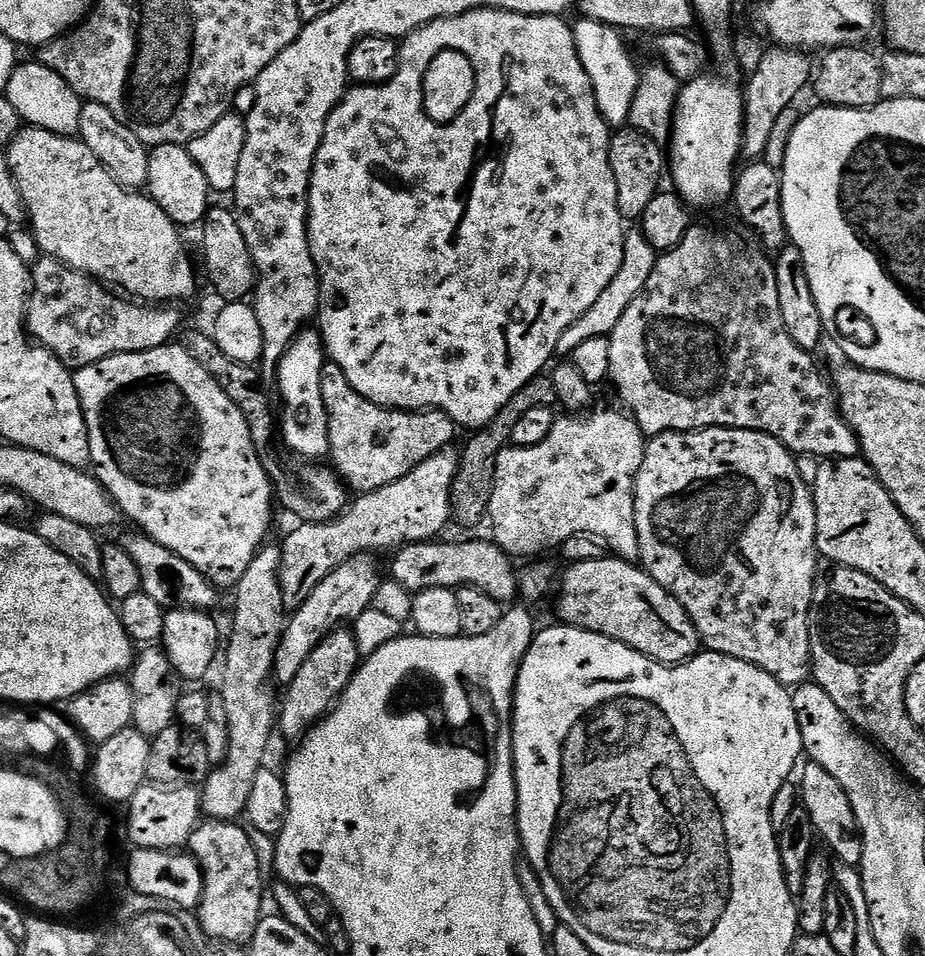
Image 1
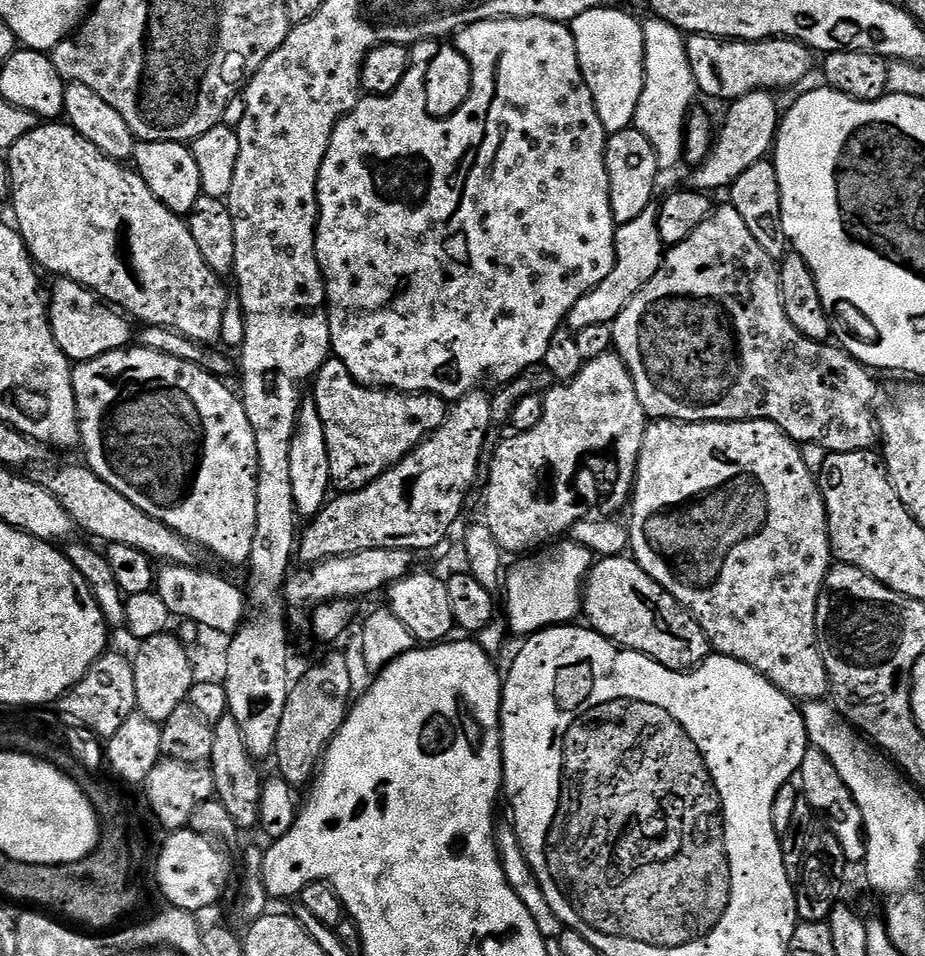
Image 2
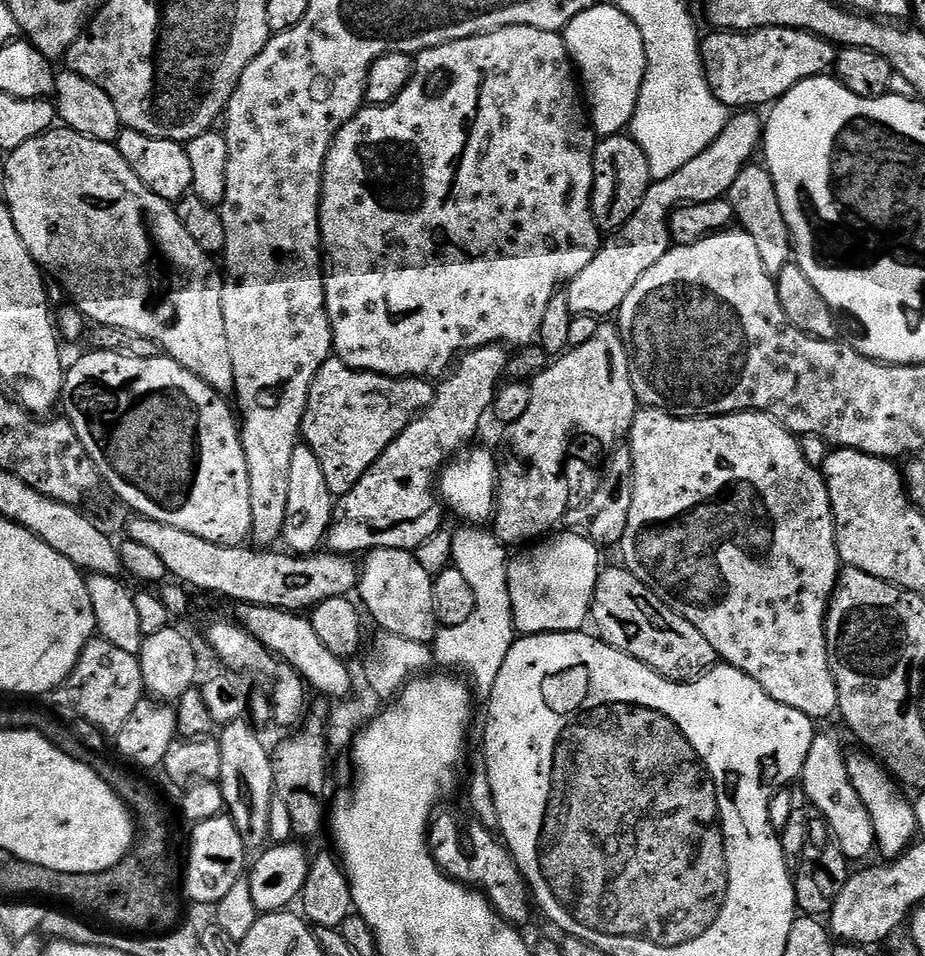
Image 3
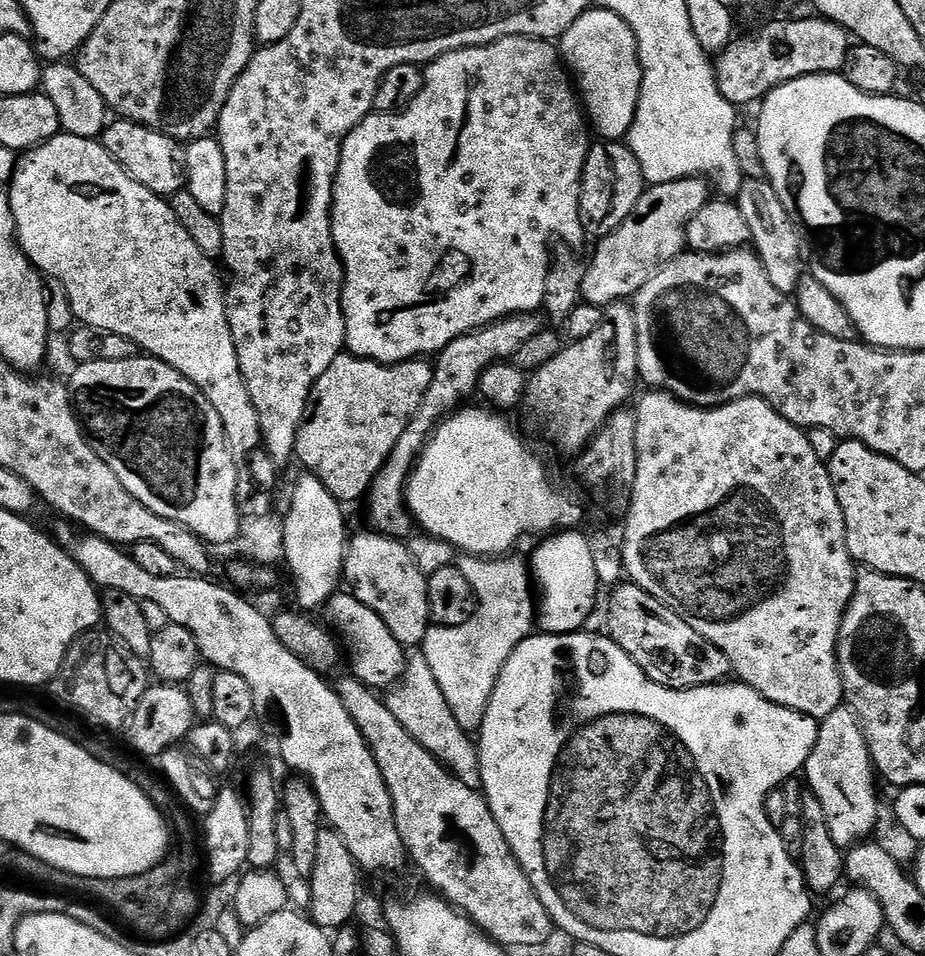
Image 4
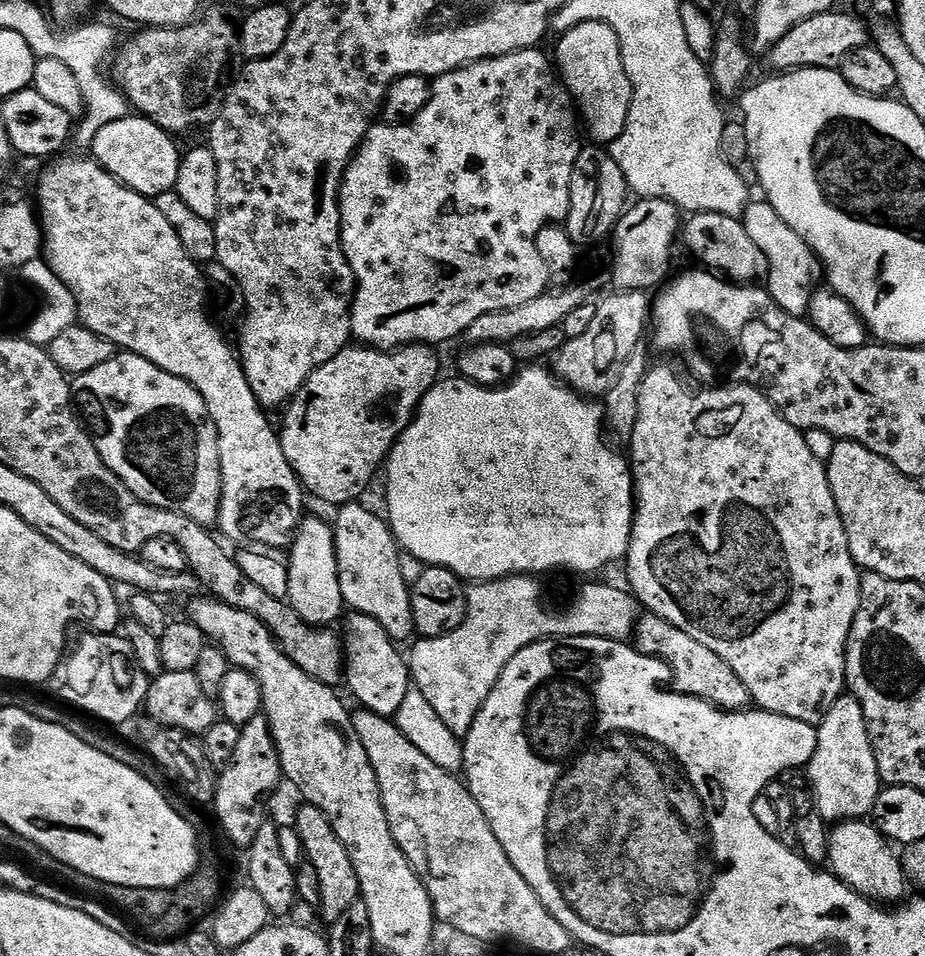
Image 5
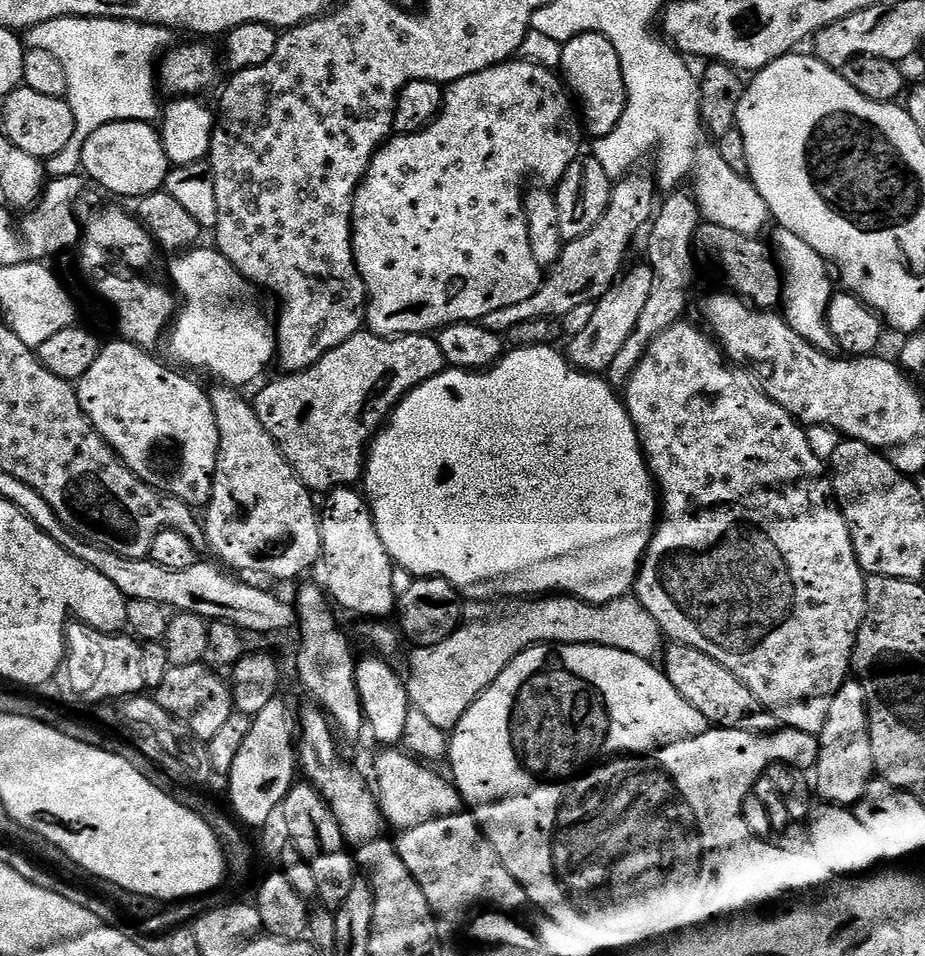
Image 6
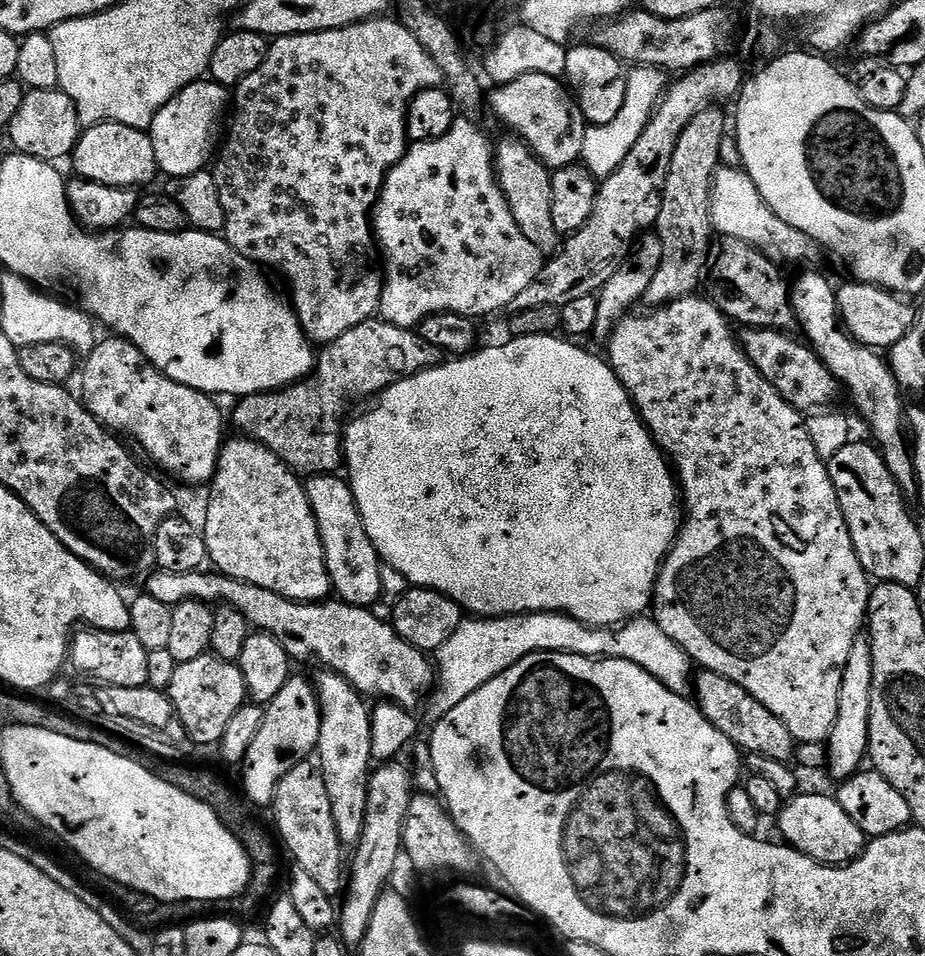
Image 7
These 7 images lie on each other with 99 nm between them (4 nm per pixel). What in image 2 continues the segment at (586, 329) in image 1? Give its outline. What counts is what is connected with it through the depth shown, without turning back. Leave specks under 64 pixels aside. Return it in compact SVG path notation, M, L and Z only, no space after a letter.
M655 207L642 210L642 214L634 218L634 222L619 225L616 230L614 270L610 270L610 274L606 274L606 278L602 278L602 282L598 282L594 290L590 290L585 296L578 298L578 302L574 302L566 321L567 327L577 333L586 326L612 324L618 318L618 314L622 314L622 310L632 301L634 294L638 294L638 290L642 290L642 286L646 286L646 282L654 278L654 274L660 269L660 263L664 260L665 251L666 245L658 234L658 214Z

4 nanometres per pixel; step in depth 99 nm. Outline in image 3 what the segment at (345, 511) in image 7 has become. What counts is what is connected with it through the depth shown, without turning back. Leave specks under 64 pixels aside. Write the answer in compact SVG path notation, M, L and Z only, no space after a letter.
M379 548L367 553L363 560L358 572L359 603L372 614L376 628L412 642L431 645L438 631L432 585L434 576L422 568L412 552L406 550Z

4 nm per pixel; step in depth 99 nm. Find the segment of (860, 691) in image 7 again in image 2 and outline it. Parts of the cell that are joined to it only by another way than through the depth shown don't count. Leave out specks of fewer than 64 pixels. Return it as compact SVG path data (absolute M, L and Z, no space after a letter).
M811 746L806 750L806 758L802 758L802 766L798 773L798 784L802 789L803 799L807 800L813 813L819 819L820 816L824 819L823 827L832 832L834 838L838 838L838 846L842 846L842 854L846 854L848 864L863 865L868 839L864 836L862 810L858 810L858 802L854 802L850 790L846 790L846 782L842 782L838 770L834 770L830 758L826 758L822 750Z

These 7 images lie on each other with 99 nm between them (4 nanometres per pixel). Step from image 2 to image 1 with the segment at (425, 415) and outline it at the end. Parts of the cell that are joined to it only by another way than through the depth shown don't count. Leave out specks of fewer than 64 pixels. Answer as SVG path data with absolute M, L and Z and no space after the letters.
M331 362L325 363L322 370L322 402L326 402L326 414L328 415L328 429L330 430L330 442L328 451L331 463L334 465L339 477L349 489L357 493L373 492L382 486L390 486L390 482L398 482L398 478L406 478L414 466L422 466L426 458L438 454L443 448L453 443L458 426L445 412L435 410L397 410L395 408L383 408L374 402L370 402L350 382L346 382L346 374L338 365Z

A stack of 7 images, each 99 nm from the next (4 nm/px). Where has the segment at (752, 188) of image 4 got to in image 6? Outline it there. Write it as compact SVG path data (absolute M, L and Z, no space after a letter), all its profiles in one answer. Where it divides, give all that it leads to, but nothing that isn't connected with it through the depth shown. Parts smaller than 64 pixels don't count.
M779 226L773 227L771 232L770 251L775 256L777 264L780 265L782 277L784 321L790 326L790 330L794 330L794 334L806 338L806 342L810 342L810 346L814 346L820 352L835 353L837 347L834 342L834 334L830 334L828 325L828 306L830 298L834 294L833 269L828 261L822 258L822 254L818 254L818 250L813 250L810 246L806 246L806 242L802 242L802 238L798 238L798 234L790 234L790 230Z

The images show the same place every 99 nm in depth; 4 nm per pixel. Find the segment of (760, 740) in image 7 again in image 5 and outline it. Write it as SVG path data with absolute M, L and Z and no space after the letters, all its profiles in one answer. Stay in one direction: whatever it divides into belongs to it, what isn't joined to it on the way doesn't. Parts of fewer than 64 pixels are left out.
M644 614L637 619L634 633L634 647L643 656L651 656L653 661L668 664L672 671L672 680L675 691L683 696L693 696L705 700L715 708L722 708L725 712L743 712L752 704L750 690L746 690L742 678L714 654L707 646L702 646L695 638L690 638L682 630L675 628L670 622L651 614Z

